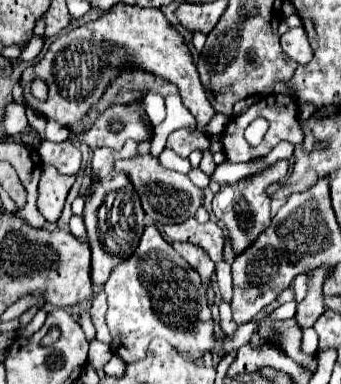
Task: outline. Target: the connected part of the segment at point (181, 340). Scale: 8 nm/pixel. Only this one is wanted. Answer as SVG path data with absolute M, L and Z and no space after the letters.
M148 226L142 234L138 250L130 260L122 262L104 286L108 294L106 324L112 334L112 352L126 362L146 356L152 338L166 338L180 354L200 362L204 352L214 344L212 316L206 304L206 288L196 270L162 238L156 226Z

